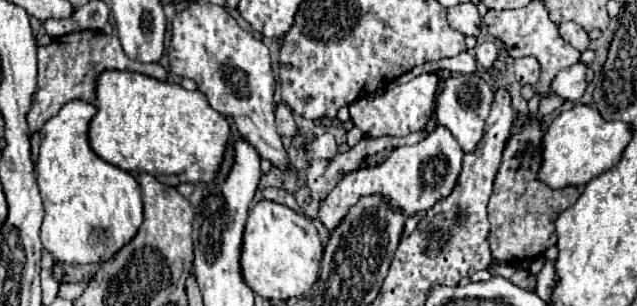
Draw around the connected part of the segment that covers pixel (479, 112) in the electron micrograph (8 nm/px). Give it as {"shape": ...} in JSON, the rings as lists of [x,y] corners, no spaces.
{"shape":[[[453,73],[443,83],[443,89],[437,95],[437,105],[435,105],[437,123],[447,127],[455,135],[463,151],[473,151],[483,135],[483,125],[489,115],[491,103],[493,103],[493,87],[487,83],[487,79],[481,73],[473,73],[473,75]]]}

